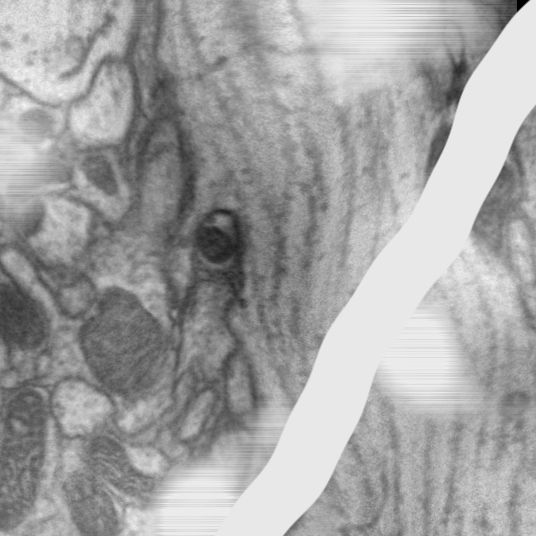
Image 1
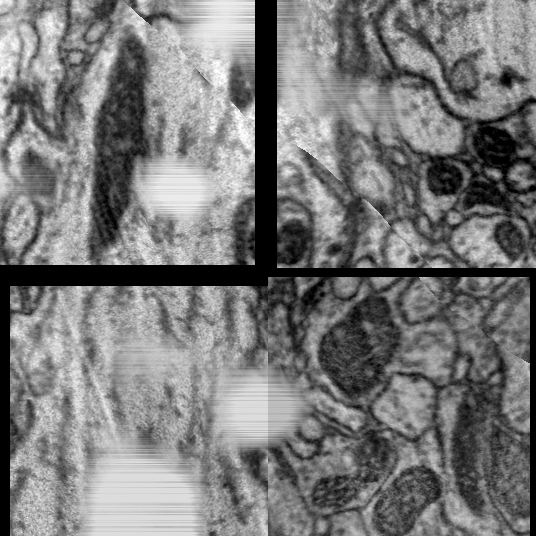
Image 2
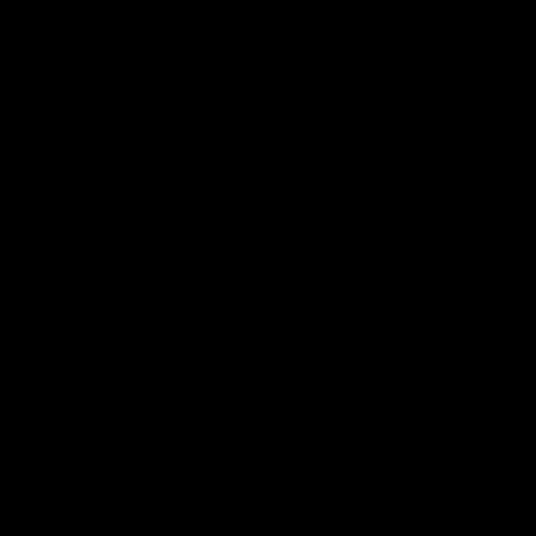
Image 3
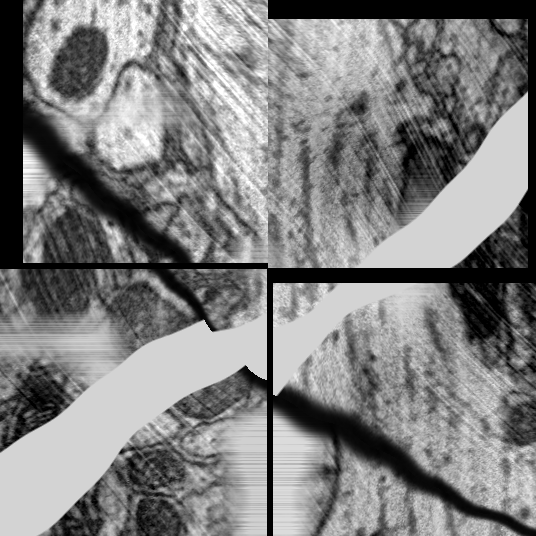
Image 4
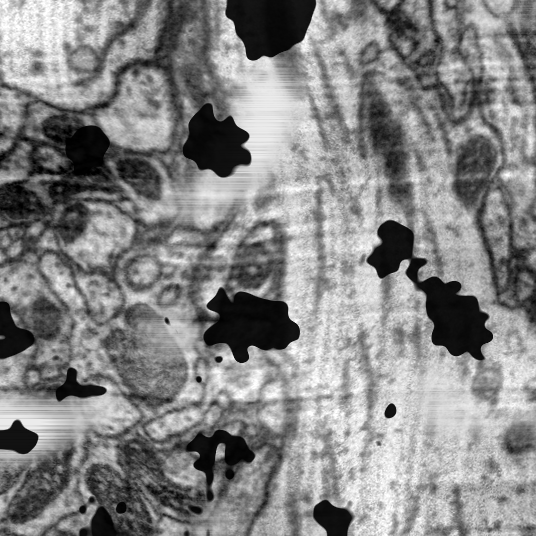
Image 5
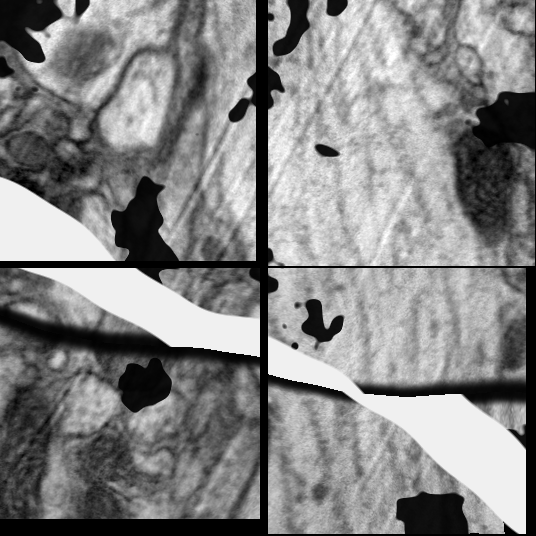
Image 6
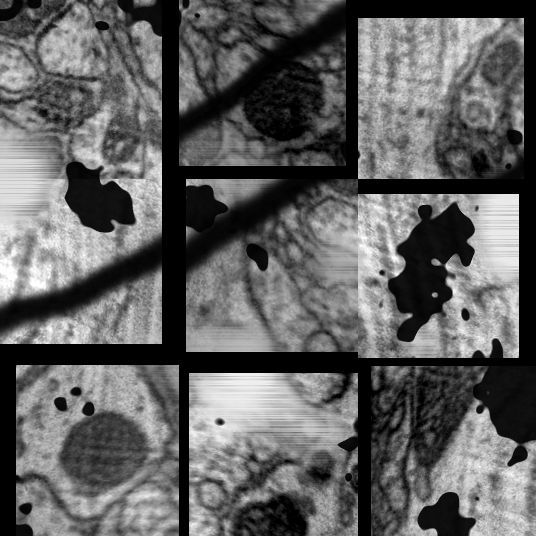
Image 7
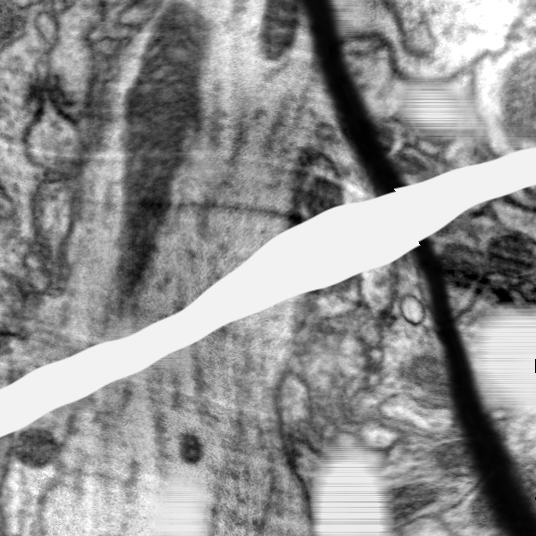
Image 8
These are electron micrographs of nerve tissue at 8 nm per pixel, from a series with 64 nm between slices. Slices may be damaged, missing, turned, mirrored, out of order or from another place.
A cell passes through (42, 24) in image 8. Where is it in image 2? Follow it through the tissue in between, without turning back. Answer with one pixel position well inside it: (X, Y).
(28, 36)

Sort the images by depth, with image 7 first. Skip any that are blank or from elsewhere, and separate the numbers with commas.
7, 4, 6, 1, 5, 2, 8

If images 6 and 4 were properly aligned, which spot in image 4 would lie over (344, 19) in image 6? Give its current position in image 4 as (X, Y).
(338, 38)

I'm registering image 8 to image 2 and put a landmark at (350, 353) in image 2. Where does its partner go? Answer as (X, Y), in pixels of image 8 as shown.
(433, 370)

